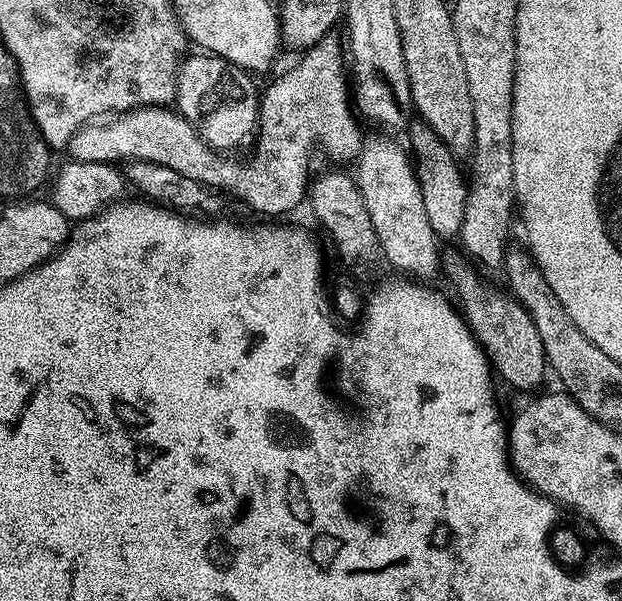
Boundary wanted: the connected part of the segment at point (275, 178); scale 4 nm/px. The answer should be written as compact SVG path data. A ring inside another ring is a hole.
M327 37L303 55L306 56L287 75L280 76L261 92L256 132L258 148L247 163L234 159L238 157L233 154L219 153L209 147L198 130L169 106L137 107L135 111L123 111L105 121L87 123L72 137L69 158L115 165L128 159L156 161L156 165L168 165L168 169L176 169L176 173L184 173L184 177L192 177L192 181L205 187L243 199L262 214L259 216L285 216L282 215L285 211L300 206L307 198L312 180L310 158L317 147L323 147L327 157L338 162L335 164L353 164L362 151L364 138L351 103L351 88L350 91L346 88L348 67L344 62L343 44L341 47L334 37Z

